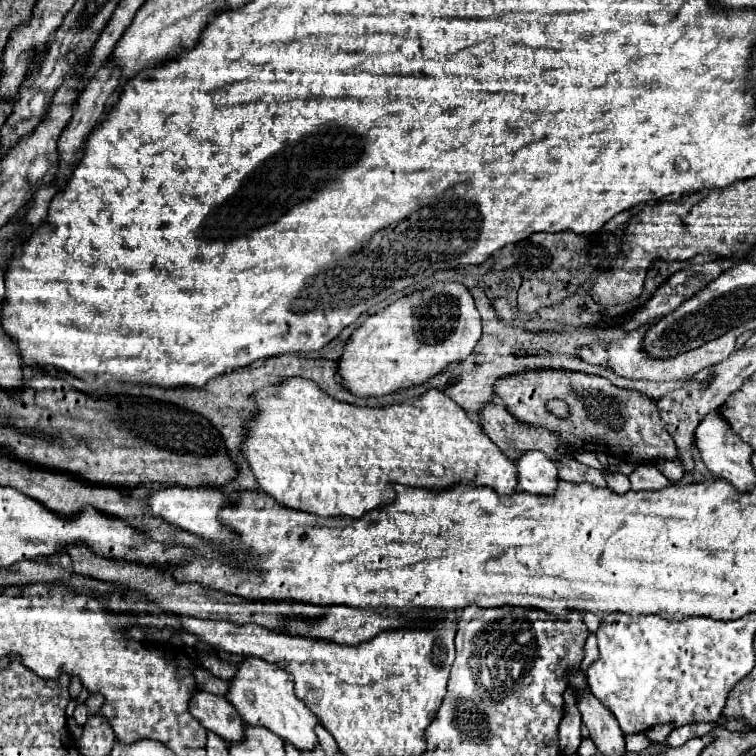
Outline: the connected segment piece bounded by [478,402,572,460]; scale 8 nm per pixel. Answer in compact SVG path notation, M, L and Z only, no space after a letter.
M490 402L490 406L484 406L482 414L478 416L482 430L490 436L490 440L494 440L500 446L500 450L510 460L516 460L526 450L540 450L552 460L560 458L566 452L572 452L570 448L564 448L560 442L556 448L556 434L542 428L534 430L510 418L508 410L502 404Z

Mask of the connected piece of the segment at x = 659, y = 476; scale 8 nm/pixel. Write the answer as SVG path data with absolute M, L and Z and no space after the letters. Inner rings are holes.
M640 464L632 472L632 490L660 490L668 484L670 480L652 464Z

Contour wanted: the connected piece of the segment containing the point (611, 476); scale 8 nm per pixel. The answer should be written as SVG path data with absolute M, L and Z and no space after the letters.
M604 472L604 478L606 478L606 482L608 482L608 488L610 490L614 490L614 492L618 492L618 494L624 494L624 492L628 492L630 490L630 480L628 480L628 476L626 474L622 474L622 472Z

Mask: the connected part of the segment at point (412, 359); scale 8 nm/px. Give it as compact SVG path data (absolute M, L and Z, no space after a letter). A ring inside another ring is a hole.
M436 282L370 314L344 346L338 372L352 394L384 396L422 384L448 364L464 360L474 350L480 334L480 314L470 290L460 282Z

